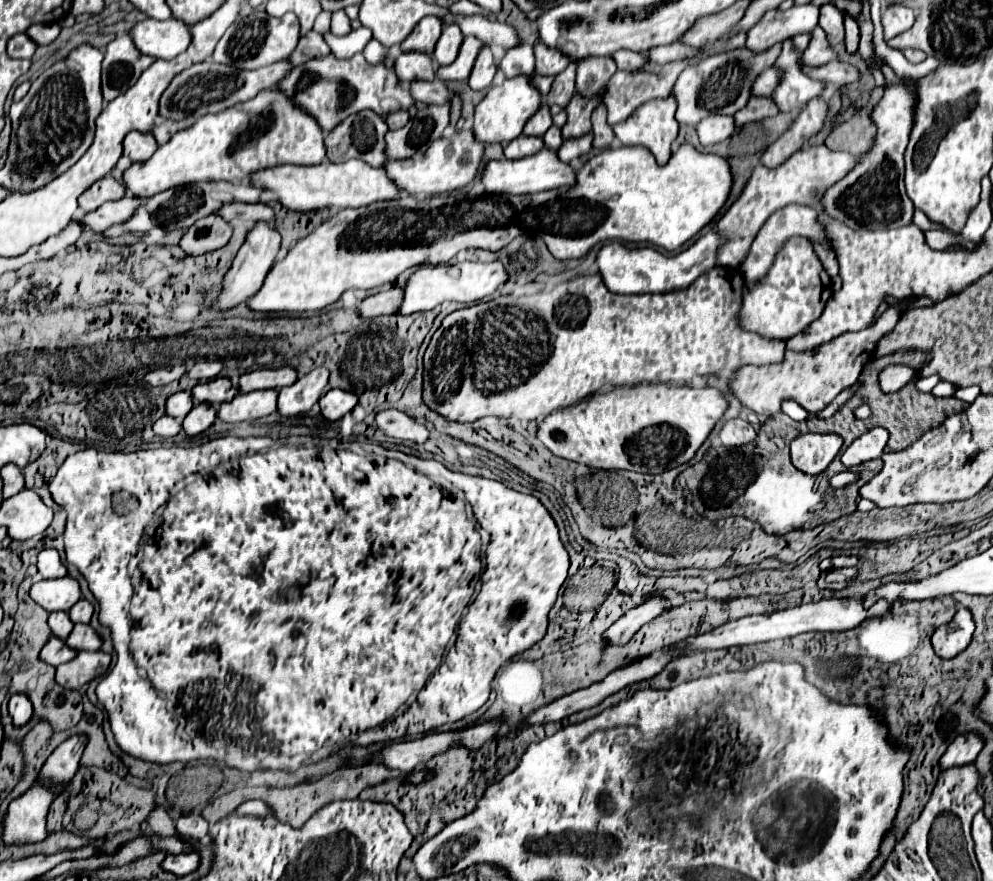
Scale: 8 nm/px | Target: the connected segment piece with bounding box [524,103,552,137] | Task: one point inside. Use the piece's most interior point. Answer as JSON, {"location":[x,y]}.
{"location":[538,125]}

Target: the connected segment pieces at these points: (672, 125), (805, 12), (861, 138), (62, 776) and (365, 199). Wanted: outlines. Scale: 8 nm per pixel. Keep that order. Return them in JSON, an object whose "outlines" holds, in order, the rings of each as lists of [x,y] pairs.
{"outlines":[[[[676,97],[652,99],[642,105],[642,125],[636,131],[636,145],[646,147],[658,165],[664,165],[670,159],[670,145],[678,135],[676,121]]],[[[812,3],[798,5],[788,11],[772,9],[758,21],[758,25],[754,25],[754,29],[748,31],[745,46],[754,51],[762,51],[792,35],[810,33],[818,25],[818,17],[820,17],[820,7]]],[[[874,87],[868,105],[862,107],[856,113],[856,117],[832,129],[832,133],[826,137],[826,147],[832,151],[848,151],[854,157],[860,157],[870,147],[870,141],[874,139],[874,125],[870,121],[870,109],[882,99],[882,93],[884,93],[882,87]]],[[[76,735],[76,737],[70,737],[68,741],[64,741],[60,747],[56,747],[56,751],[42,765],[40,775],[32,783],[32,787],[26,793],[22,793],[20,797],[10,801],[8,811],[6,811],[4,819],[2,819],[2,825],[4,825],[2,843],[4,845],[36,843],[36,841],[42,841],[46,837],[46,815],[48,815],[48,809],[50,809],[52,801],[62,793],[66,783],[70,783],[70,779],[76,775],[78,761],[80,761],[80,755],[84,751],[84,745],[86,745],[86,739]]],[[[324,159],[318,165],[278,165],[274,169],[264,169],[262,173],[254,173],[252,183],[258,183],[260,187],[276,193],[278,201],[296,211],[312,211],[312,209],[322,209],[326,205],[334,205],[338,209],[344,207],[362,207],[370,205],[374,201],[382,199],[396,199],[404,191],[388,177],[384,165],[380,167],[370,167],[362,161],[346,161],[346,163],[330,163]]]]}

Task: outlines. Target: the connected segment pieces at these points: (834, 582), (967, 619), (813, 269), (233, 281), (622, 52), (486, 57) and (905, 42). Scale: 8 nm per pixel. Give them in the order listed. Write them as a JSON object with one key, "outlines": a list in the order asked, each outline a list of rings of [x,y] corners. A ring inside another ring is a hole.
{"outlines":[[[[846,567],[846,569],[828,569],[820,573],[818,587],[820,589],[844,589],[848,587],[850,581],[858,579],[858,569],[856,567]]],[[[962,607],[948,625],[942,625],[934,631],[932,645],[936,655],[942,659],[954,659],[970,645],[972,633],[974,633],[972,615],[966,607]]],[[[792,237],[782,251],[768,275],[754,285],[746,285],[742,303],[742,325],[752,333],[760,333],[774,339],[790,339],[800,333],[810,321],[818,319],[826,299],[832,295],[830,277],[814,253],[814,245],[806,237]]],[[[258,221],[246,235],[246,241],[244,245],[240,247],[232,267],[228,269],[228,273],[224,275],[222,279],[222,287],[220,287],[220,293],[216,295],[216,301],[212,305],[208,305],[210,309],[218,309],[218,311],[228,311],[232,307],[236,307],[238,303],[250,299],[260,287],[262,287],[262,281],[270,269],[270,265],[274,263],[276,259],[276,253],[280,249],[280,233],[276,231],[274,223],[272,221]]],[[[618,49],[612,53],[612,59],[616,61],[618,69],[624,69],[624,71],[634,71],[634,69],[640,69],[644,63],[646,63],[646,57],[642,53],[634,53],[634,51],[628,51],[628,49]]],[[[484,45],[484,47],[480,49],[478,57],[476,57],[474,69],[472,69],[470,79],[468,79],[470,89],[480,91],[480,89],[490,87],[490,83],[492,83],[492,79],[494,79],[494,75],[496,75],[496,69],[498,69],[498,67],[496,67],[496,61],[494,61],[494,57],[492,57],[492,51],[490,51],[488,45]]],[[[926,5],[922,7],[920,15],[916,17],[916,23],[912,29],[908,29],[906,33],[900,33],[898,37],[890,39],[888,45],[892,49],[920,49],[926,55],[934,53],[934,45],[930,45],[930,9],[926,9]]]]}

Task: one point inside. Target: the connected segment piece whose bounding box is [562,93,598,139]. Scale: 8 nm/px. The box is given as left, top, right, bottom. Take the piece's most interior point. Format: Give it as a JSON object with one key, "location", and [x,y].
{"location":[579,109]}

